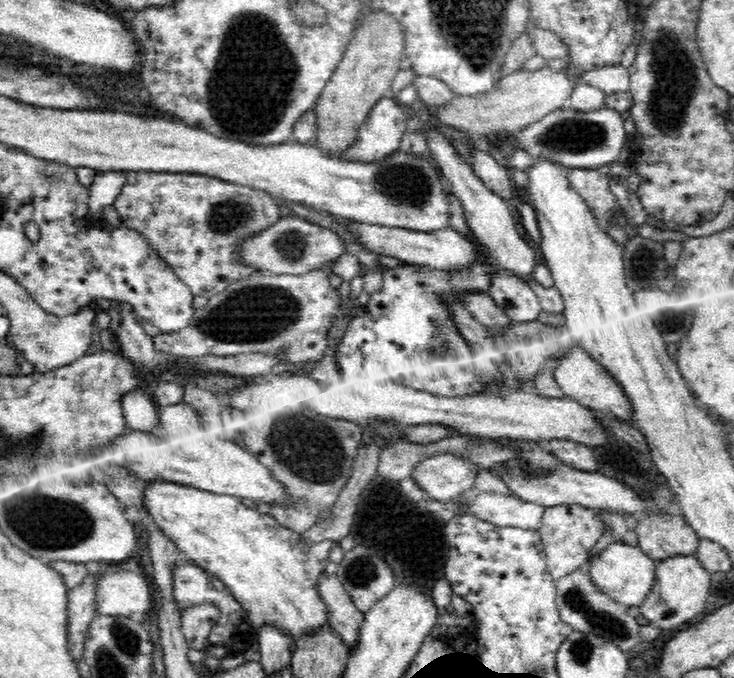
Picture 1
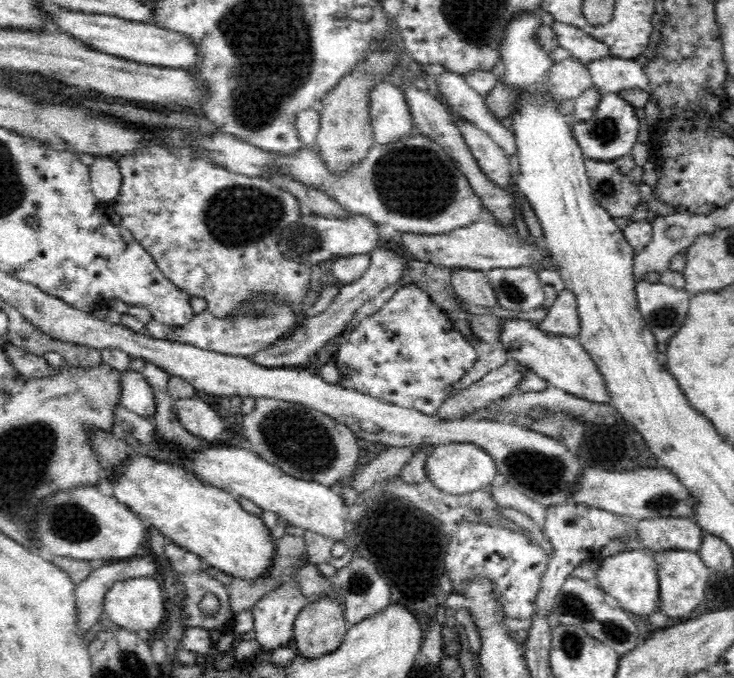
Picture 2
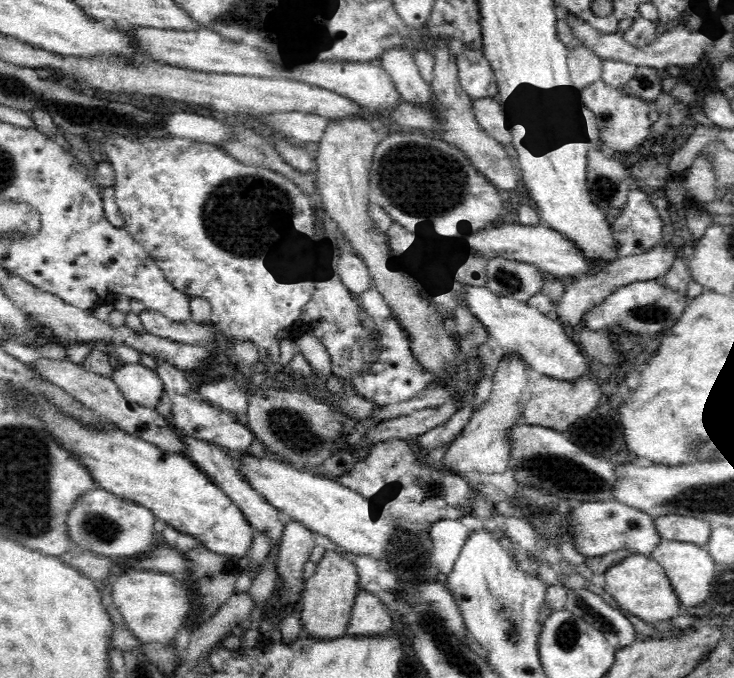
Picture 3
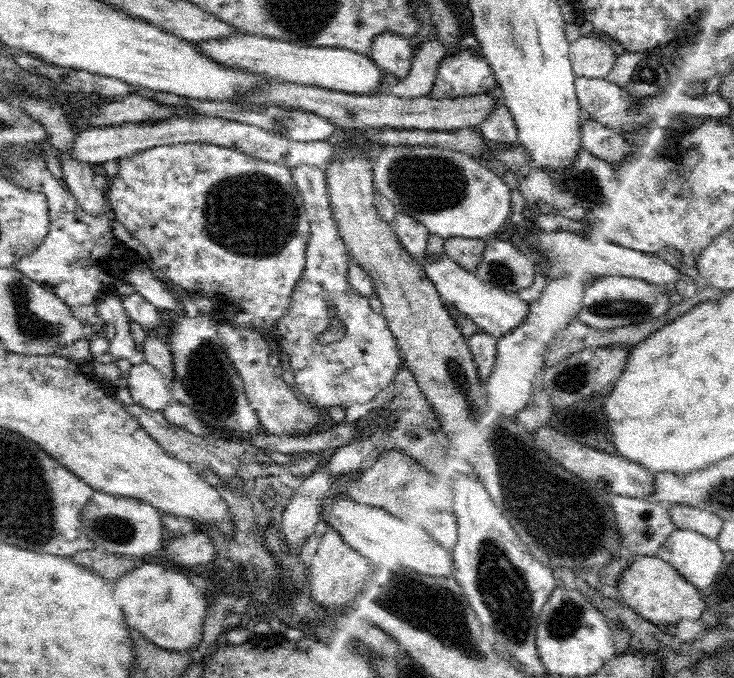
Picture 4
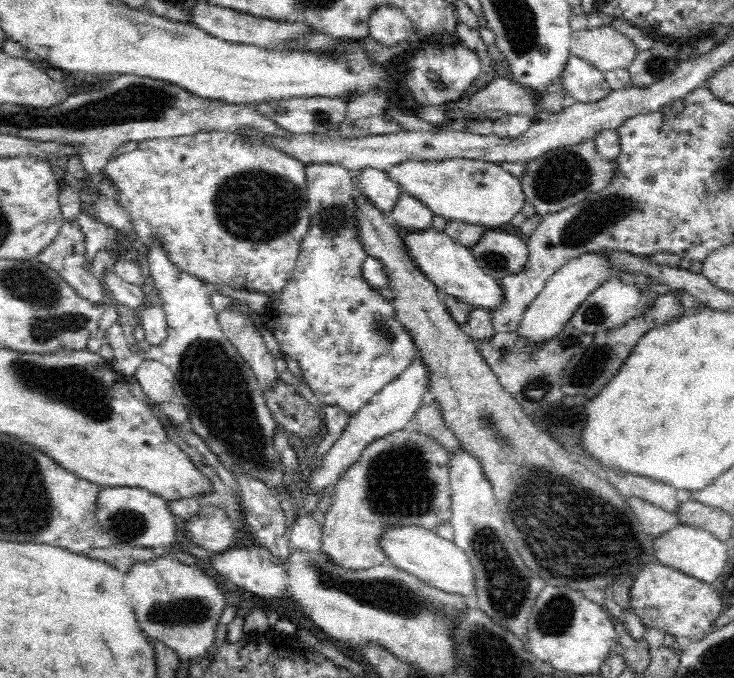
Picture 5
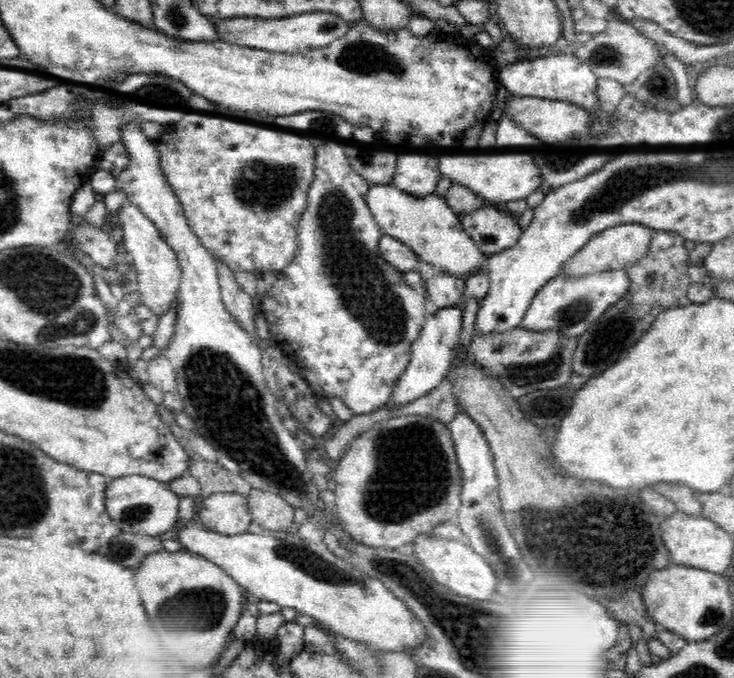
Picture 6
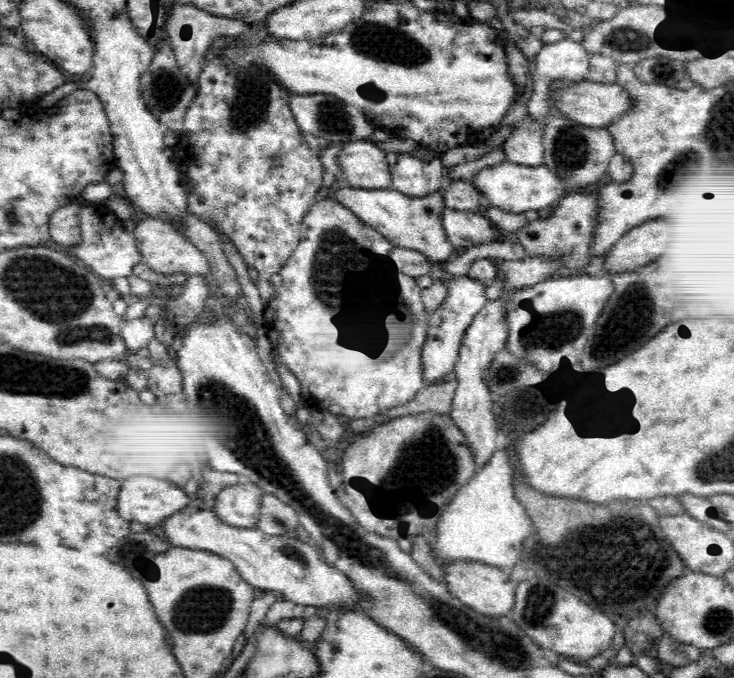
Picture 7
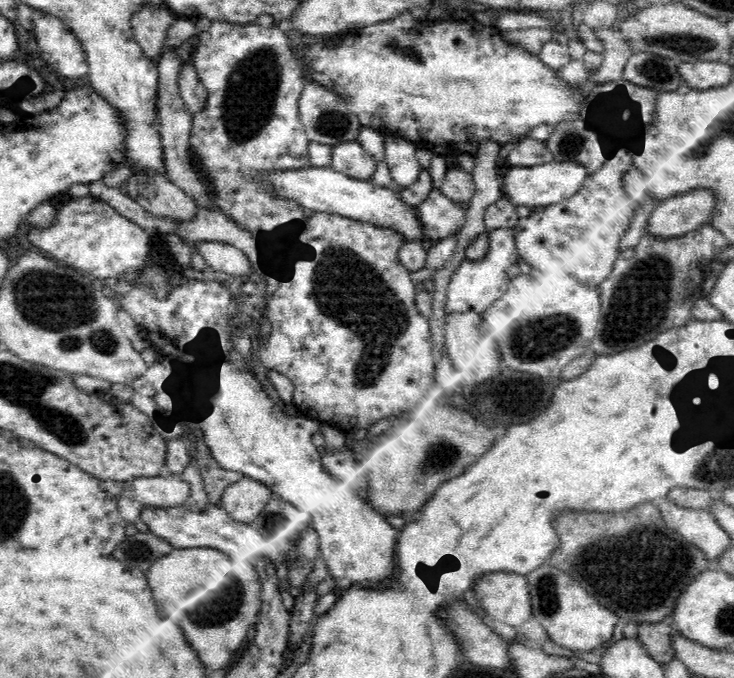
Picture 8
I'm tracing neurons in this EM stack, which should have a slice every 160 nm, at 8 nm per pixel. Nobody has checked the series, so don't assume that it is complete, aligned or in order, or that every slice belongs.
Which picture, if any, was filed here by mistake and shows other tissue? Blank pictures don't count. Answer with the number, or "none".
none

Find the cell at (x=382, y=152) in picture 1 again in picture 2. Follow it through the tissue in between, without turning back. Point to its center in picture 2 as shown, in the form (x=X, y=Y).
(x=391, y=118)

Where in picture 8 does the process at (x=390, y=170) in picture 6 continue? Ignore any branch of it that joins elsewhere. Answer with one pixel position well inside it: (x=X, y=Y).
(x=352, y=159)

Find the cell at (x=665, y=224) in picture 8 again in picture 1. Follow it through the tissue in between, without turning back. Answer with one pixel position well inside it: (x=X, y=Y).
(x=444, y=477)

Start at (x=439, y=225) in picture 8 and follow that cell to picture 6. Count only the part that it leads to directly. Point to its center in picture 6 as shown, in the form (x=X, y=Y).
(x=491, y=231)

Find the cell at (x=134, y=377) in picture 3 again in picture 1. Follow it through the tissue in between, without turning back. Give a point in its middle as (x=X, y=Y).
(x=140, y=411)

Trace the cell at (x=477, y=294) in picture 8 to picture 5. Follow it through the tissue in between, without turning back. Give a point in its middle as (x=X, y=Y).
(x=389, y=413)

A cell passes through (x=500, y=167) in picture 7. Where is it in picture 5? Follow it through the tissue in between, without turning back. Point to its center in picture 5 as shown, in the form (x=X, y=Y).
(x=475, y=192)

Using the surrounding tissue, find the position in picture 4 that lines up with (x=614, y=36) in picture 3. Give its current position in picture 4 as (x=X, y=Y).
(x=612, y=39)

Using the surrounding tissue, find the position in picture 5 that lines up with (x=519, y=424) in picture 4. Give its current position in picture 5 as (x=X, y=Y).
(x=517, y=427)

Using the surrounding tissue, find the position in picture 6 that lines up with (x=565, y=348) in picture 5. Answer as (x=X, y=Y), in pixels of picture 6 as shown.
(x=566, y=341)

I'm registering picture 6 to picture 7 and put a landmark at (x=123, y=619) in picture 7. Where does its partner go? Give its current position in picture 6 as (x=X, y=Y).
(x=123, y=616)

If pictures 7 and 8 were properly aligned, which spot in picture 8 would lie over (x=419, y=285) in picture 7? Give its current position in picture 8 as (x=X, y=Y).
(x=415, y=289)

